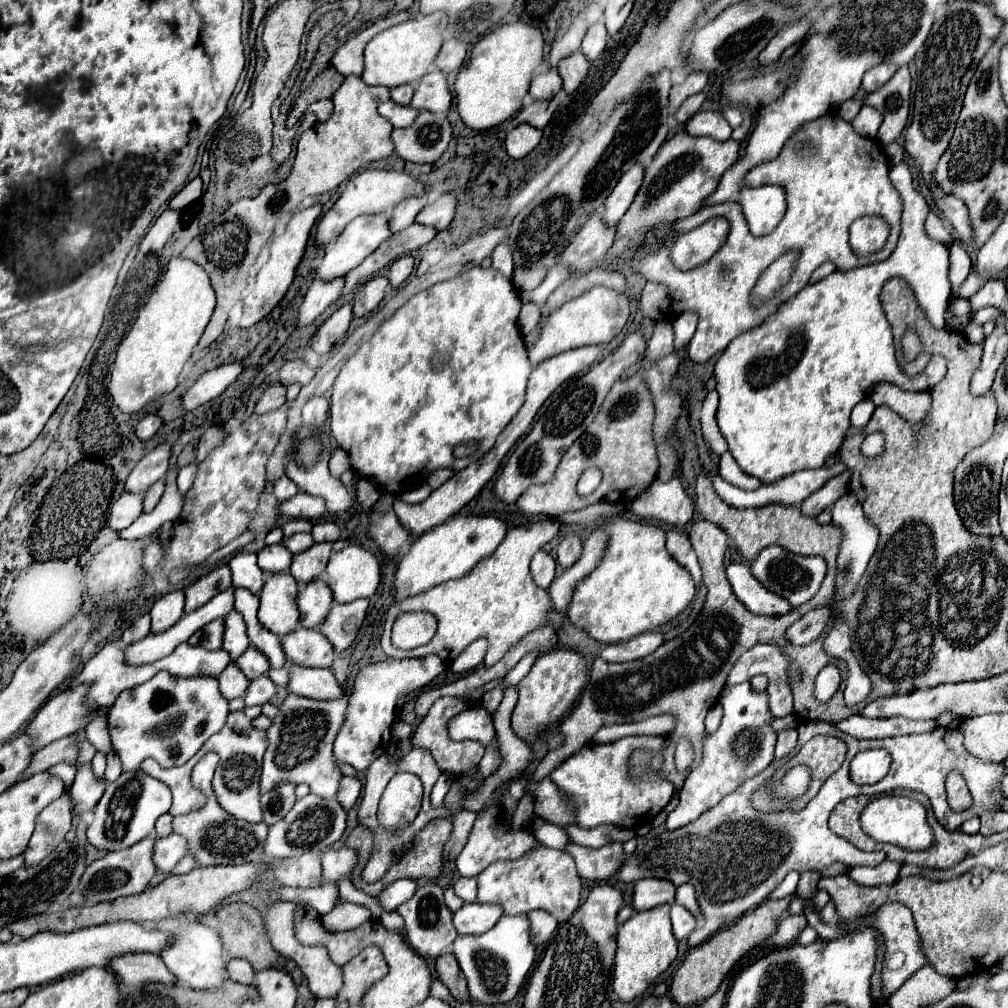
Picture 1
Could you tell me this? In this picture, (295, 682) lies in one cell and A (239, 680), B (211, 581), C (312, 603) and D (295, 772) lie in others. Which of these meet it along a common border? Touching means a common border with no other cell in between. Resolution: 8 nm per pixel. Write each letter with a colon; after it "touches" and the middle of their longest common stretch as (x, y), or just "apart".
A: apart
B: apart
C: apart
D: touches (316, 699)

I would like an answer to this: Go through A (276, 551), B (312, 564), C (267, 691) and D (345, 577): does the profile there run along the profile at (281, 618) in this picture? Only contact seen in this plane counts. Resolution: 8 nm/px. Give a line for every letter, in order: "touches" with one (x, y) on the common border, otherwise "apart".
A: touches (275, 572)
B: touches (293, 577)
C: apart
D: apart

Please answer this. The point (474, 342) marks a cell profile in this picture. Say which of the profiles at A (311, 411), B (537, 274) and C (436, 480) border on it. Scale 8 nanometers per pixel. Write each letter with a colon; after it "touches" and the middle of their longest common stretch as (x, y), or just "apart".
A: touches (328, 410)
B: touches (515, 285)
C: touches (439, 469)

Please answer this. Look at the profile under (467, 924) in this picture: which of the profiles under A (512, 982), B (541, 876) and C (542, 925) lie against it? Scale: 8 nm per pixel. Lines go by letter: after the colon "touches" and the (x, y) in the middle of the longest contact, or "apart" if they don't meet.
A: touches (481, 933)
B: touches (492, 902)
C: apart

